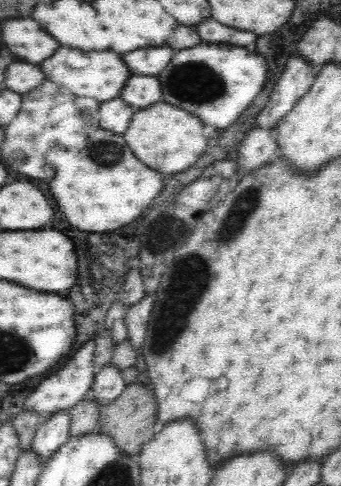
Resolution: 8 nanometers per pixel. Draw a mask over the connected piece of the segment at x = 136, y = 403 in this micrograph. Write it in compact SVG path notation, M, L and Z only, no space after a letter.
M135 380L135 382L126 385L120 396L102 407L102 414L98 419L96 431L112 435L118 449L130 456L137 457L142 447L150 442L156 434L156 410L158 410L158 401L156 401L152 386Z

